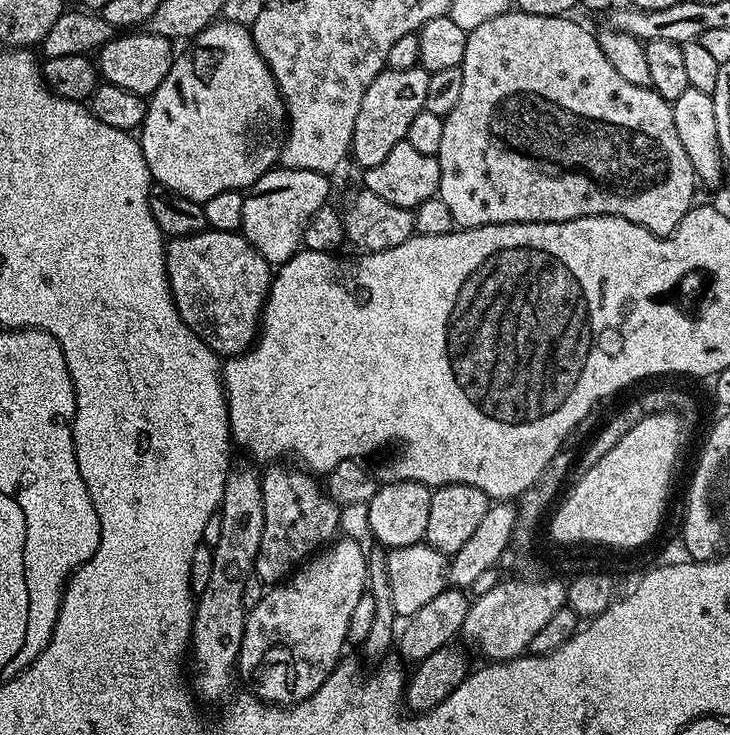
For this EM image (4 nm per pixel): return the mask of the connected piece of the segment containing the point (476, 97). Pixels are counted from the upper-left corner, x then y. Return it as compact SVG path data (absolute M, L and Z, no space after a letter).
M509 10L501 14L498 18L490 18L490 22L482 22L482 26L478 26L473 32L468 33L468 37L466 38L466 54L459 66L462 70L462 95L459 96L458 103L454 105L454 110L450 110L450 114L444 117L442 146L438 146L438 154L436 155L436 160L440 164L440 191L438 194L442 198L442 202L446 202L446 206L450 209L450 215L454 217L457 229L477 228L478 226L486 226L487 224L566 222L567 220L586 218L587 216L617 216L618 218L626 218L630 222L634 222L638 226L650 230L656 236L668 236L678 226L678 222L682 222L684 215L694 207L695 200L692 199L696 196L696 188L698 189L694 166L690 166L690 158L686 155L684 147L682 147L682 138L678 138L678 130L674 130L672 105L669 101L663 100L650 86L643 88L642 86L634 86L634 82L626 82L626 78L622 78L622 74L618 74L618 70L614 70L614 66L610 66L610 61L606 59L606 54L602 54L602 46L598 46L598 42L596 41L596 32L592 30L587 32L578 21L568 19L572 18L569 18L567 15L543 16L542 14L526 14L519 10Z

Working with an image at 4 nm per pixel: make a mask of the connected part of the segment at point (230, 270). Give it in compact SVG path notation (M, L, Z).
M205 230L193 236L169 239L164 250L168 285L172 291L172 301L186 326L210 346L221 357L239 356L256 343L260 331L260 314L264 301L268 298L268 287L272 284L273 269L250 246L250 242L240 232L214 232Z

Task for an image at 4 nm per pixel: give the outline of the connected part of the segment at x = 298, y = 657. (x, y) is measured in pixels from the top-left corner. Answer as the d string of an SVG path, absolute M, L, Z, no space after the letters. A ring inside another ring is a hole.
M356 540L329 543L303 566L297 567L283 582L271 585L262 602L247 613L240 647L238 676L248 683L247 691L265 704L291 706L313 696L326 678L341 663L340 651L346 648L350 614L358 598L366 595L368 572L366 548Z

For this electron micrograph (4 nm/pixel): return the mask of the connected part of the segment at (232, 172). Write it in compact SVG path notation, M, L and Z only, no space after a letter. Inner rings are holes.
M223 18L217 19L216 23L199 32L185 48L188 49L181 56L179 53L173 59L166 78L163 78L162 84L150 95L150 99L147 101L146 118L138 129L138 139L153 181L174 195L196 200L200 205L204 205L207 200L214 198L214 194L222 194L222 190L238 192L251 188L254 182L258 182L258 178L262 178L262 174L266 174L270 169L277 167L280 159L280 146L286 135L284 99L280 97L274 74L266 66L262 54L258 54L258 50L252 41L251 31L245 25L235 24Z

